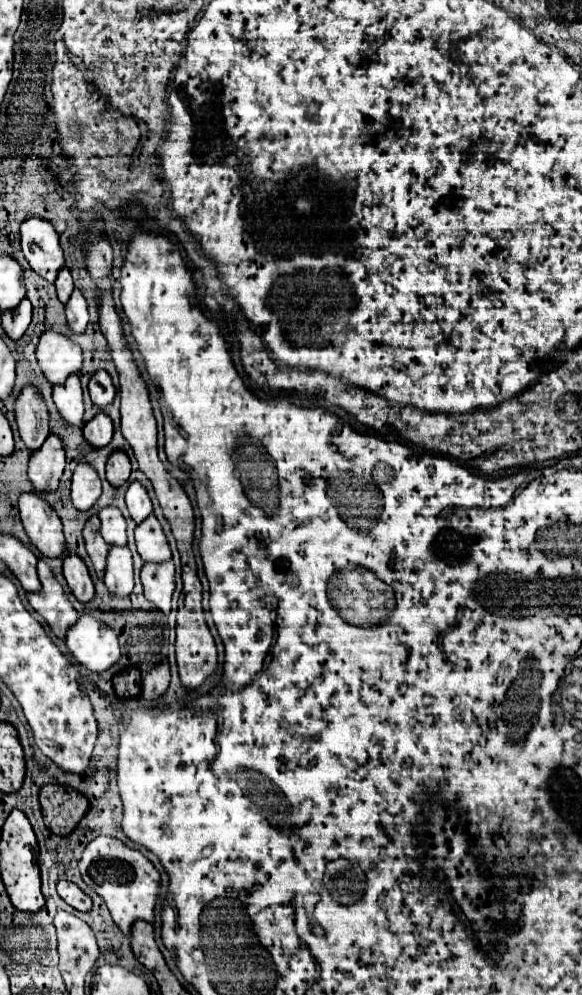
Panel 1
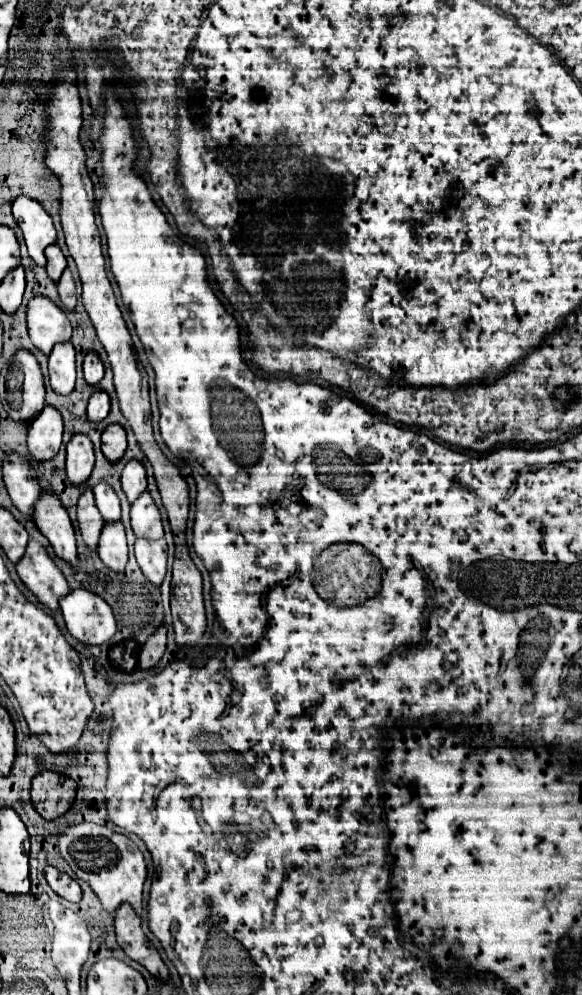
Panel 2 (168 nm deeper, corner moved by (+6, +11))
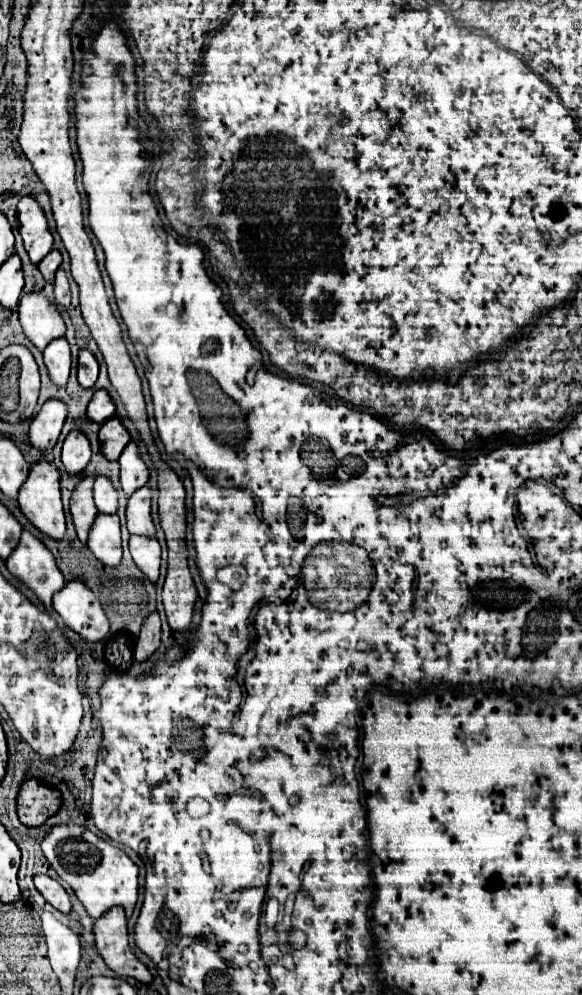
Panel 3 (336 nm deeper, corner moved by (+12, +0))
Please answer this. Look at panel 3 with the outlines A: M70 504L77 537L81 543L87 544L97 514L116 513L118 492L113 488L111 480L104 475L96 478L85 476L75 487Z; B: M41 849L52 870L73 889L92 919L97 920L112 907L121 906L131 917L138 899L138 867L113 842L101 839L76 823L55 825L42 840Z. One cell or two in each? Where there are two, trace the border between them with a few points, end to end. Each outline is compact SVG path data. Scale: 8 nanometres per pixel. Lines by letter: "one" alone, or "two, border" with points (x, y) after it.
A: two, border (96, 478), (93, 481), (93, 493), (98, 513)
B: one

